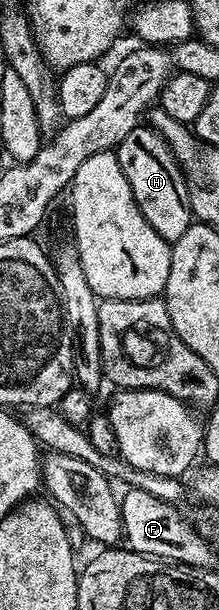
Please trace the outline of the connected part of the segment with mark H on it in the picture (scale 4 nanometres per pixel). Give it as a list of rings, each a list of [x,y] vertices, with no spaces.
[[[140,125],[125,137],[114,150],[117,161],[121,165],[121,173],[125,173],[125,181],[129,181],[129,189],[133,189],[133,197],[149,225],[161,233],[161,237],[173,244],[189,229],[193,222],[191,214],[191,190],[187,188],[187,179],[173,157],[169,145],[159,136],[159,132],[150,125]]]

